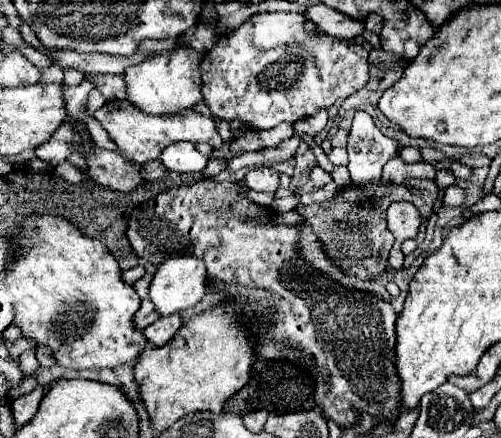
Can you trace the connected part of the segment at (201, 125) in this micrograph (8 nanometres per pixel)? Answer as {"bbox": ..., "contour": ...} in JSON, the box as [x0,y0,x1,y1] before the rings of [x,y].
{"bbox":[94,100,222,164],"contour":[[[108,100],[100,110],[96,110],[94,118],[102,124],[102,128],[108,132],[112,142],[118,146],[118,152],[136,164],[146,164],[150,160],[156,160],[162,150],[176,142],[206,142],[212,148],[222,146],[222,138],[216,130],[216,124],[212,118],[202,116],[196,110],[184,110],[184,114],[144,114],[142,110],[136,110],[128,100]]]}

